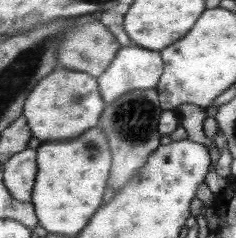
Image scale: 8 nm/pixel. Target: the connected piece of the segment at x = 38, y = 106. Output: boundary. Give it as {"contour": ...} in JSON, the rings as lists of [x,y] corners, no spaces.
{"contour":[[[60,66],[30,93],[24,117],[29,120],[34,136],[37,138],[67,140],[67,138],[79,138],[87,130],[95,128],[99,120],[104,117],[108,106],[104,100],[99,77]]]}

